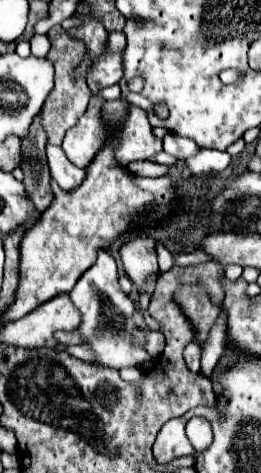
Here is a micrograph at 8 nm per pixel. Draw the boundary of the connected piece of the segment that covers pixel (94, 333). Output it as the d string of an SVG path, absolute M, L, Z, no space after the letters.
M98 252L98 260L92 268L88 268L72 292L68 292L72 304L80 310L82 314L82 324L78 326L78 332L82 336L82 344L90 346L94 350L94 360L92 364L98 368L138 368L138 370L148 370L152 368L152 356L146 350L140 350L132 344L132 334L138 328L136 322L132 320L132 314L136 310L136 304L132 296L124 294L118 284L118 274L116 274L116 262L108 252Z

